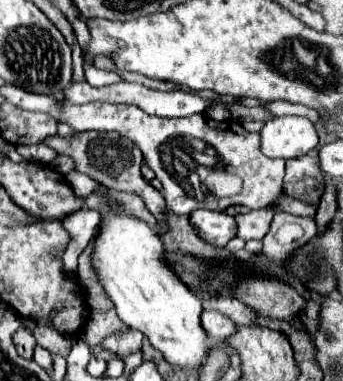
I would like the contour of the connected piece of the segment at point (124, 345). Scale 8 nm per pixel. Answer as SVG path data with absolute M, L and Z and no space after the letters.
M128 327L128 329L122 331L122 333L108 335L108 337L102 341L102 347L108 349L108 351L118 353L118 357L128 357L130 353L134 353L134 351L140 349L142 339L144 339L144 335L140 335L140 331L136 331L134 327Z

